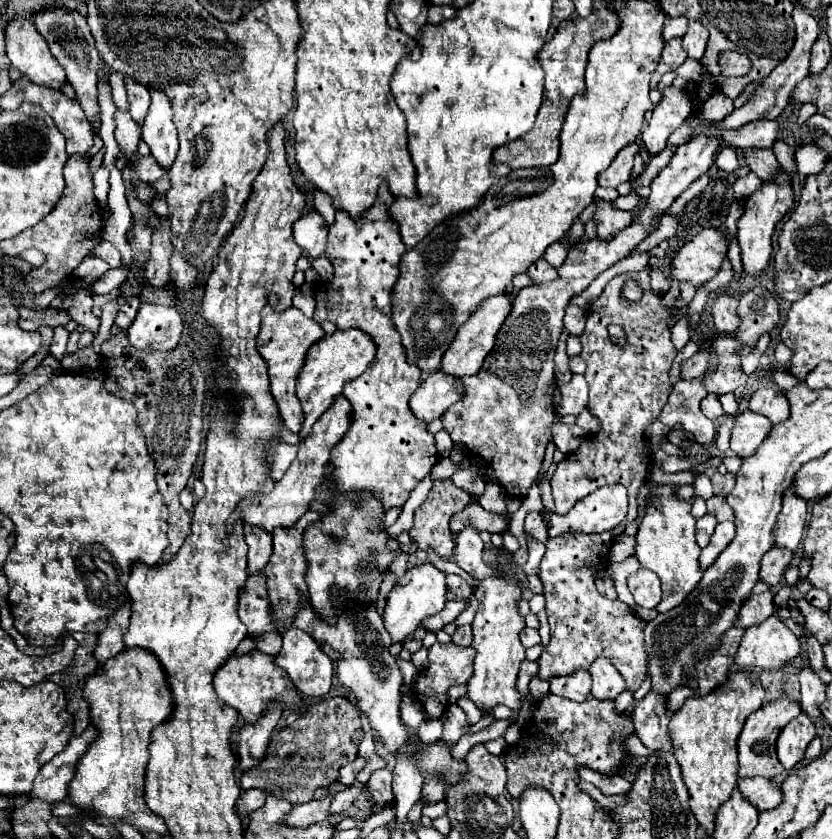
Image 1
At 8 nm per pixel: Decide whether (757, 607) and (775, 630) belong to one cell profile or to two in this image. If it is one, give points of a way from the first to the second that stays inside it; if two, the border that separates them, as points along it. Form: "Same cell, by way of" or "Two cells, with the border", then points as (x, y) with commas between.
Two cells, with the border (745, 629), (751, 628), (752, 626), (757, 626), (758, 624), (762, 624), (764, 620), (767, 620), (768, 618), (770, 618), (770, 616), (773, 616)

